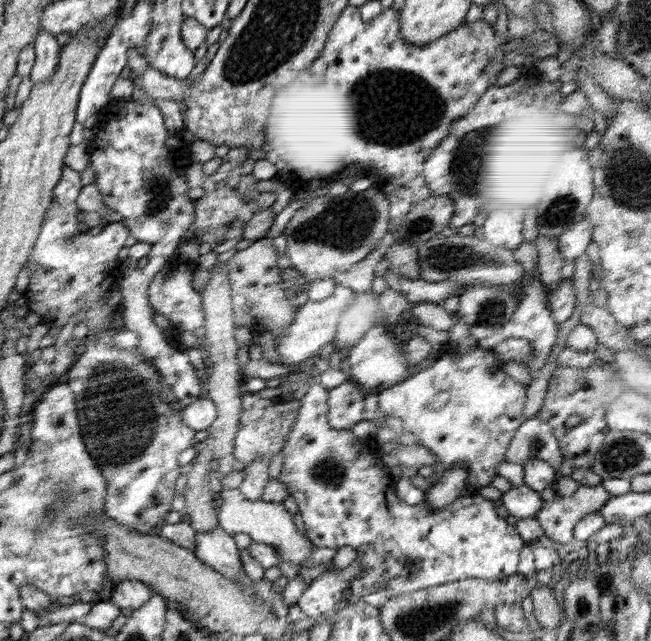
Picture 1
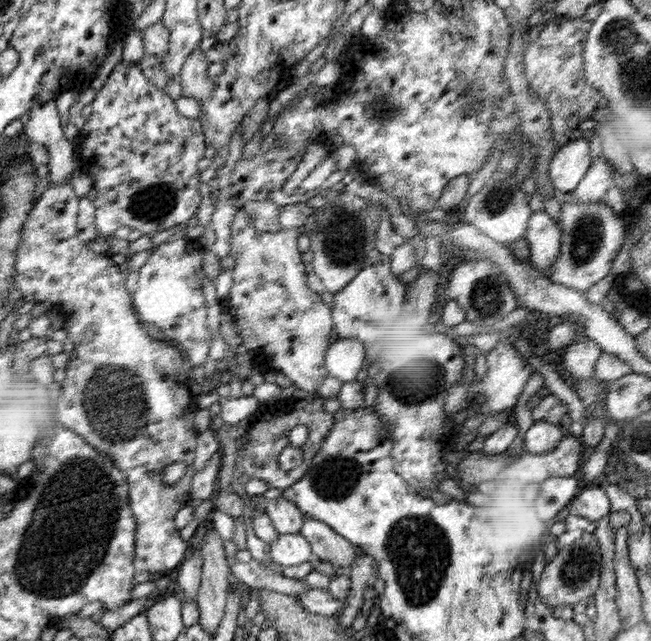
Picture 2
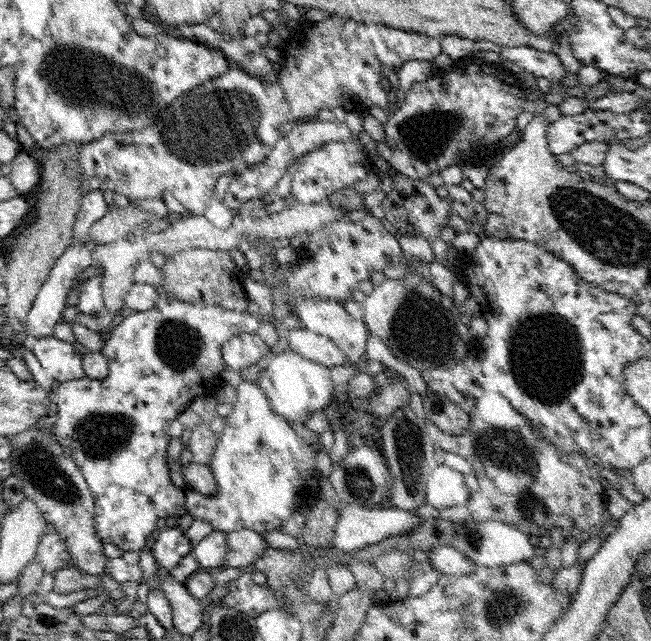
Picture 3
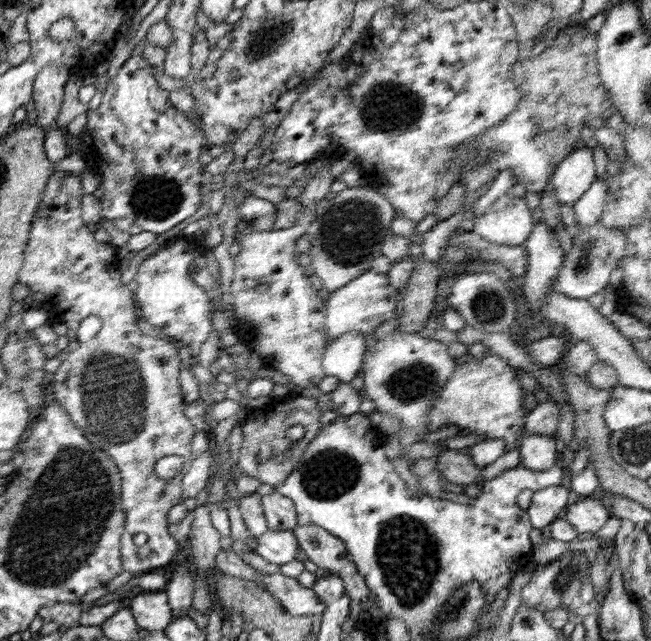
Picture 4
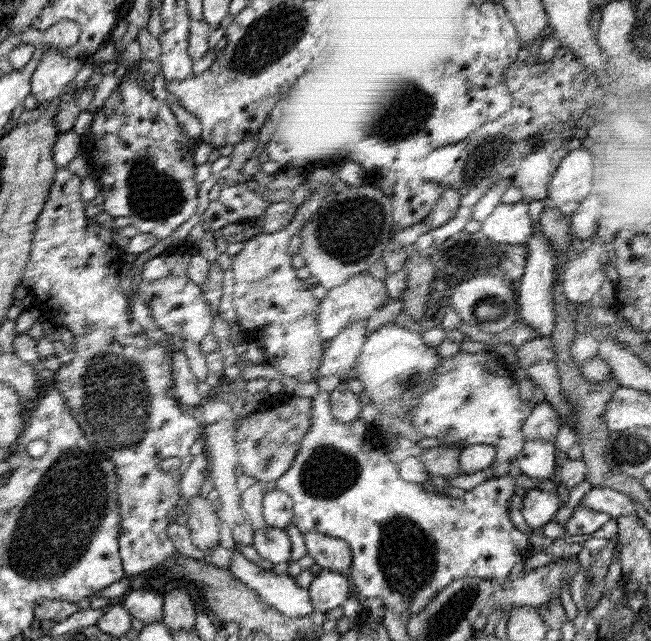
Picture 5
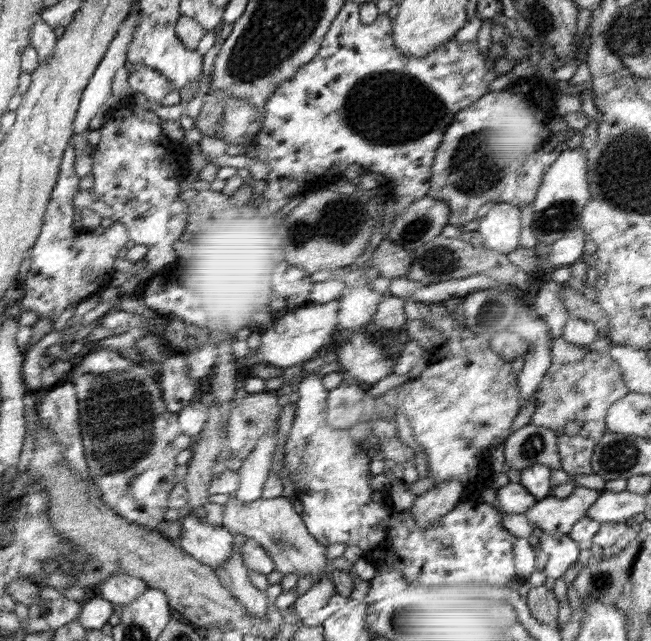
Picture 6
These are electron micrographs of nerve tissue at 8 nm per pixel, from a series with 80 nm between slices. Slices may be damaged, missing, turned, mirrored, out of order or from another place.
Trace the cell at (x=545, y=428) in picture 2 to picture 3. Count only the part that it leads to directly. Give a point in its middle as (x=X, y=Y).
(x=210, y=554)

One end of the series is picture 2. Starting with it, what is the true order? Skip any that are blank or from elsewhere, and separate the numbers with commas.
2, 4, 5, 3, 1, 6

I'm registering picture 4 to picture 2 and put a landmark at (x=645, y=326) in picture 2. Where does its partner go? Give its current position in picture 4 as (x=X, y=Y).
(x=645, y=336)

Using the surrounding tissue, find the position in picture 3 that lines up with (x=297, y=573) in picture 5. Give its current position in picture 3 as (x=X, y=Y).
(x=72, y=327)

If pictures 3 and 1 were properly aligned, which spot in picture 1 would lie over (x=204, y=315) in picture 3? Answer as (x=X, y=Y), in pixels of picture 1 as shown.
(x=303, y=440)

